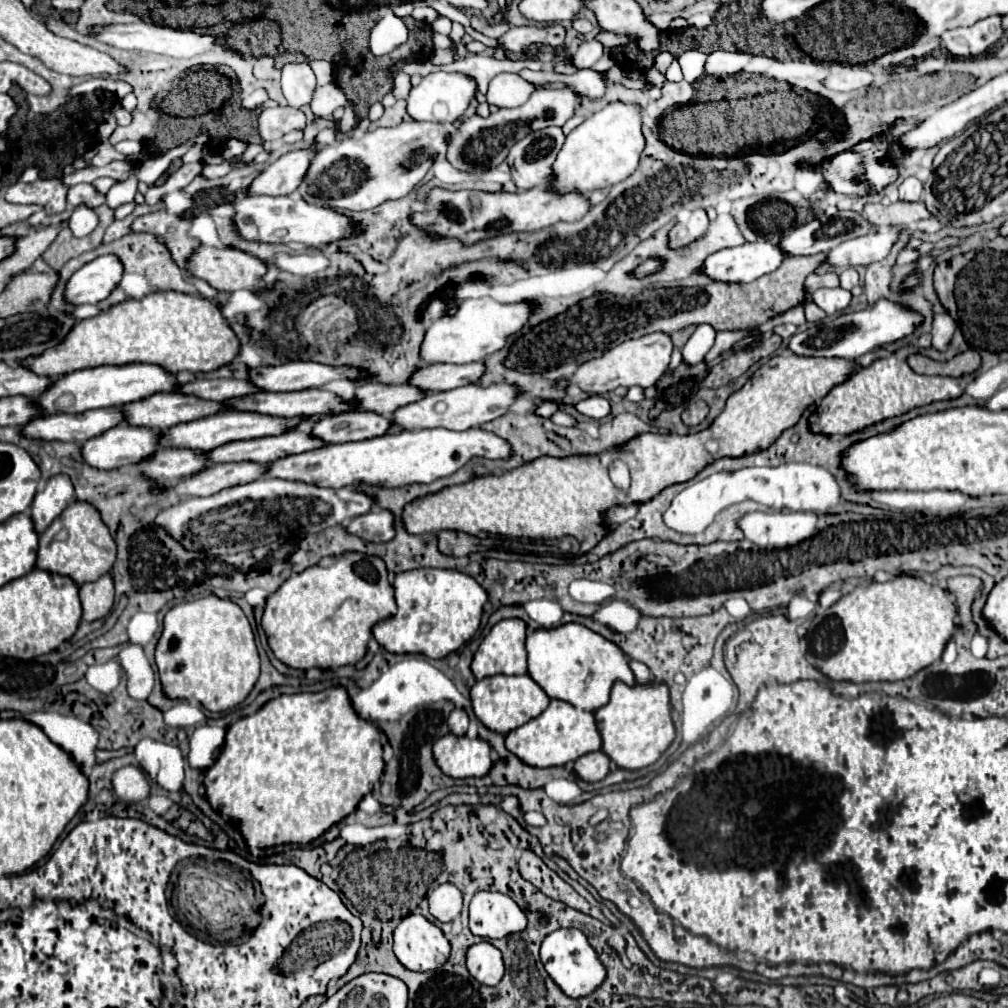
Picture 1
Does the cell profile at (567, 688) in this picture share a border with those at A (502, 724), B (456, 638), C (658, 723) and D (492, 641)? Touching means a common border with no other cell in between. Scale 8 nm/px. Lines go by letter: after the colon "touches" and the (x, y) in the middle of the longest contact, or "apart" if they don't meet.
A: touches (539, 686)
B: apart
C: touches (610, 690)
D: touches (526, 654)

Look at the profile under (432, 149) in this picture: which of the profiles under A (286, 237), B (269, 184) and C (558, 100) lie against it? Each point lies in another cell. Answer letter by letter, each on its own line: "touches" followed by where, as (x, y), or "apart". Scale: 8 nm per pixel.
A: touches (314, 204)
B: touches (306, 170)
C: touches (448, 141)

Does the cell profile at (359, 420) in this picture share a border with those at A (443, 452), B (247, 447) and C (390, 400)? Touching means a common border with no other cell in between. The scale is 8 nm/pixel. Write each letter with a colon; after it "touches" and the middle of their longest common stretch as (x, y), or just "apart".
A: touches (361, 440)
B: touches (317, 437)
C: touches (374, 412)

